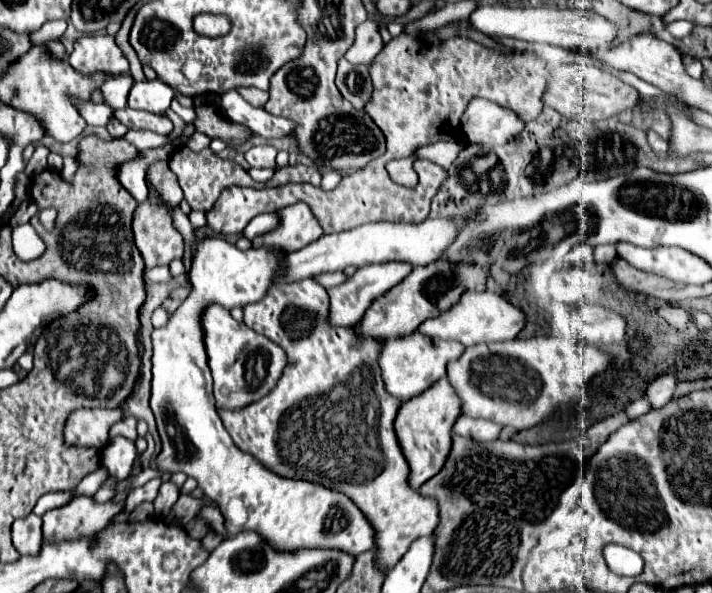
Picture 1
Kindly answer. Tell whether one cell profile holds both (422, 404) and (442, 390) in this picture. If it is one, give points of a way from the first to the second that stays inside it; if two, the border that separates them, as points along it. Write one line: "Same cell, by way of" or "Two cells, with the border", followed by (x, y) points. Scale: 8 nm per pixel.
Same cell, by way of (434, 402)

